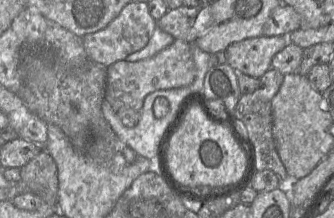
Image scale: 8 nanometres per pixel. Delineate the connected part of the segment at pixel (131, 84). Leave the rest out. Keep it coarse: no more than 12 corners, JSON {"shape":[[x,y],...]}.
{"shape":[[190,44],[107,67],[104,102],[126,128],[147,95],[190,85]]}

